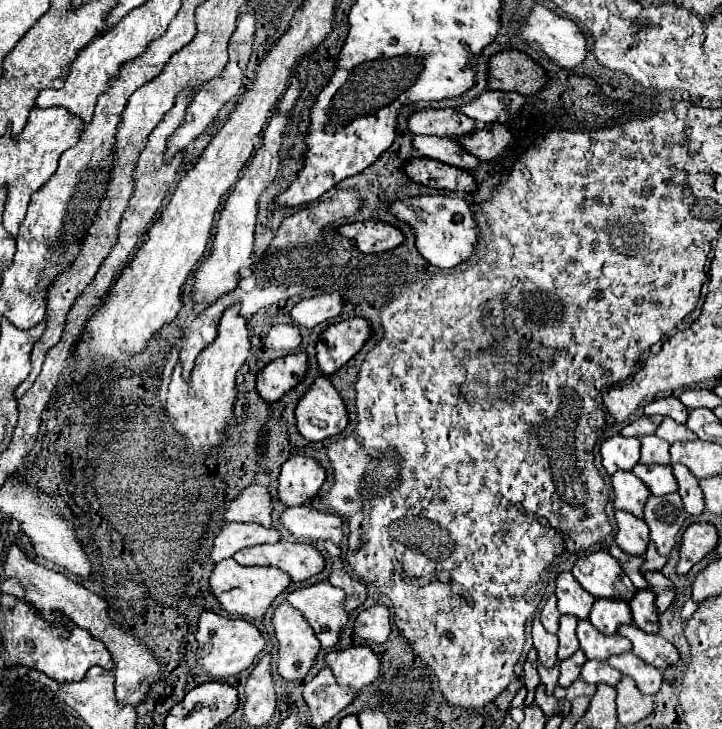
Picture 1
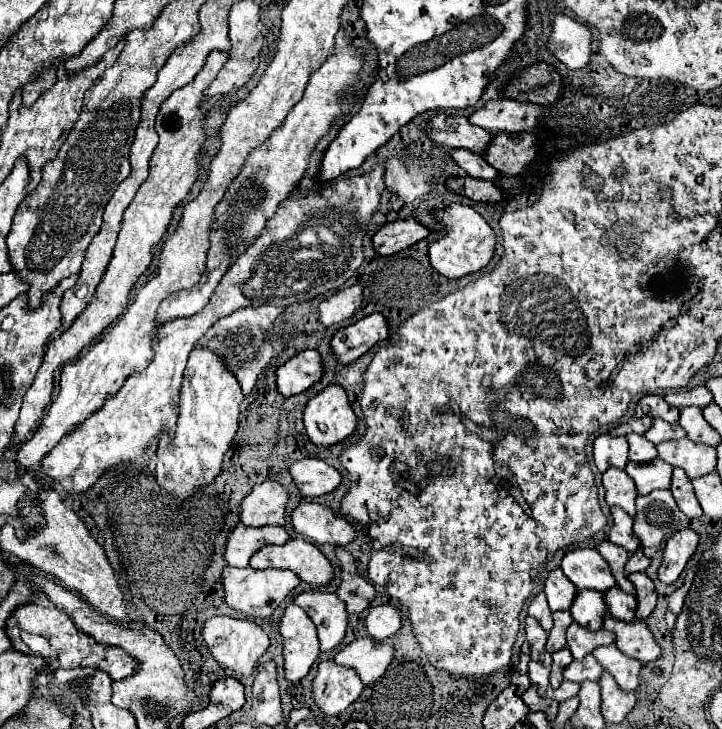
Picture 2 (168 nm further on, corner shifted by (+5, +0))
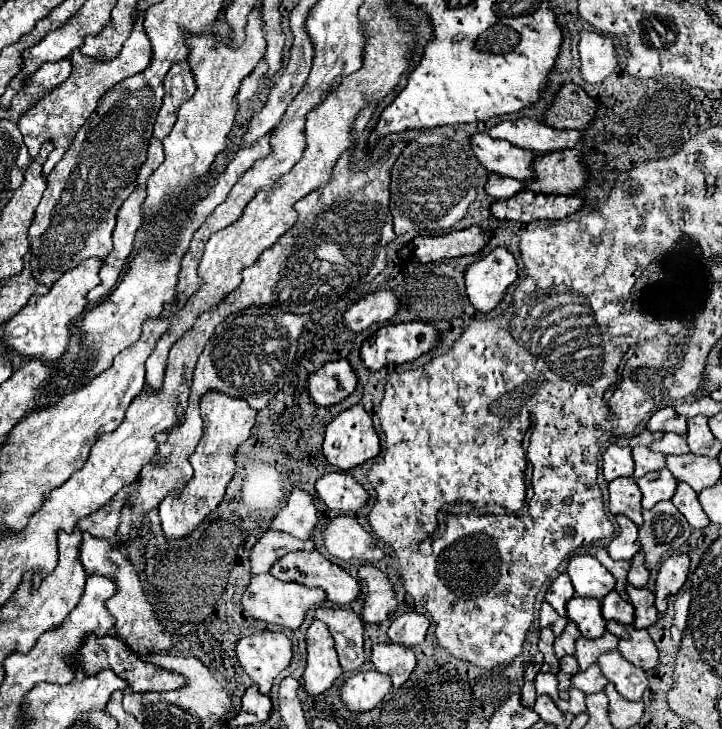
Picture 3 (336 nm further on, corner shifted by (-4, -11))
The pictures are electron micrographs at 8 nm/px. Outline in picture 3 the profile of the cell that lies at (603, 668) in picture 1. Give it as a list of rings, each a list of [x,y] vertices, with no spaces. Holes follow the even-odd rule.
[[[593,664],[593,666],[589,666],[587,670],[577,672],[571,682],[573,682],[573,686],[579,688],[581,692],[585,692],[585,694],[595,694],[595,692],[601,692],[601,690],[605,688],[607,678],[601,674],[599,666]]]

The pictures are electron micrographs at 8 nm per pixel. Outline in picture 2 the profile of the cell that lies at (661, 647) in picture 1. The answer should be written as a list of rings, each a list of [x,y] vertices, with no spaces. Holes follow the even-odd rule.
[[[608,615],[604,621],[604,627],[616,633],[616,647],[624,655],[638,659],[642,663],[650,663],[660,657],[660,645],[656,643],[650,629],[642,621],[626,623]]]

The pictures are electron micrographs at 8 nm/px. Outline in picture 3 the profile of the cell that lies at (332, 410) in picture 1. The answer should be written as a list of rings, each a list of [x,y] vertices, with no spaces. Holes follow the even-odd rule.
[[[361,404],[341,412],[329,426],[325,432],[325,442],[323,442],[323,454],[325,458],[337,466],[339,470],[351,470],[355,466],[361,466],[363,462],[375,458],[381,452],[381,444],[379,444],[379,436],[373,428],[371,416],[365,412],[365,408]]]

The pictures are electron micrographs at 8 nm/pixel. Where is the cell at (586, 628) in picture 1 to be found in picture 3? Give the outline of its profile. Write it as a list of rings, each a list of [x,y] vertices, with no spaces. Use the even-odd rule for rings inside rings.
[[[605,632],[601,638],[589,640],[589,638],[579,638],[575,642],[575,658],[579,662],[579,670],[587,670],[591,664],[597,662],[597,656],[609,650],[617,648],[617,636],[613,636],[611,632]]]

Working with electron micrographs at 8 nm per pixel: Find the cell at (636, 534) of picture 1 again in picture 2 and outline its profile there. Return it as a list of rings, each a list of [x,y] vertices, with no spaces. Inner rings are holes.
[[[612,507],[610,511],[612,511],[612,519],[614,519],[614,525],[612,525],[610,533],[608,533],[610,543],[620,545],[620,547],[628,549],[630,553],[634,553],[638,549],[640,541],[632,531],[632,517],[626,511],[618,509],[618,507]]]

